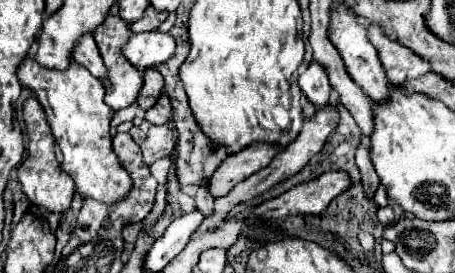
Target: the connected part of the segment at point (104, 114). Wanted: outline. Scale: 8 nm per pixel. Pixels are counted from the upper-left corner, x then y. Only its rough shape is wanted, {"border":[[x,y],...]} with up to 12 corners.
{"border":[[76,62],[16,74],[40,100],[62,168],[106,204],[132,180],[112,150],[102,82]]}

